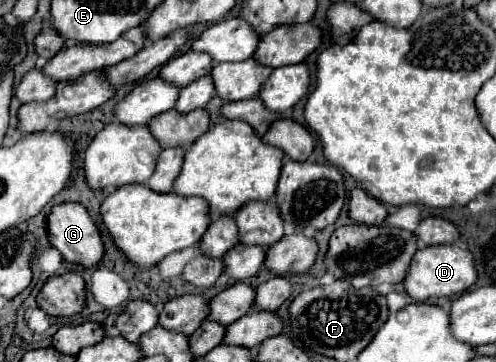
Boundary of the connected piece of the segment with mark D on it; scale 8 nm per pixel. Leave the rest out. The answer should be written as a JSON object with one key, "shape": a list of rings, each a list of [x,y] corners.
{"shape":[[[439,244],[415,252],[407,278],[403,280],[403,286],[405,292],[413,298],[413,302],[425,302],[429,298],[457,296],[465,292],[473,282],[475,282],[475,266],[471,260],[471,252],[457,244]]]}

